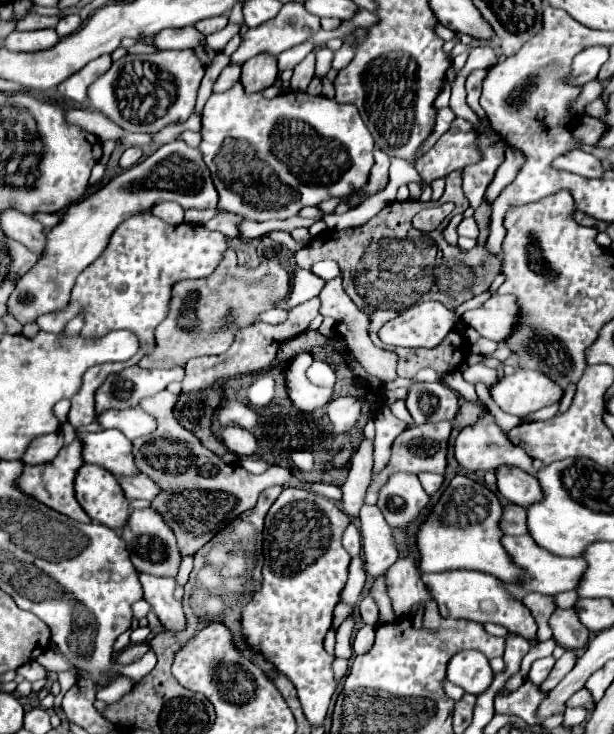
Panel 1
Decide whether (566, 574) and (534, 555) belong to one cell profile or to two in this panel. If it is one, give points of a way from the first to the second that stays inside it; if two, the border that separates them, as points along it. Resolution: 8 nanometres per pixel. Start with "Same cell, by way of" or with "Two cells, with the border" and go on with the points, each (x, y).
Same cell, by way of (545, 560)

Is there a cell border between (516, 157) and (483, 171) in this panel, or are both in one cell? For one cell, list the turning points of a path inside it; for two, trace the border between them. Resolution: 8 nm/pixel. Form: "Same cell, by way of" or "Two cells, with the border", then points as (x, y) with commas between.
Two cells, with the border (485, 201), (488, 186), (492, 183), (498, 168), (506, 157), (504, 152), (507, 150), (507, 147)

